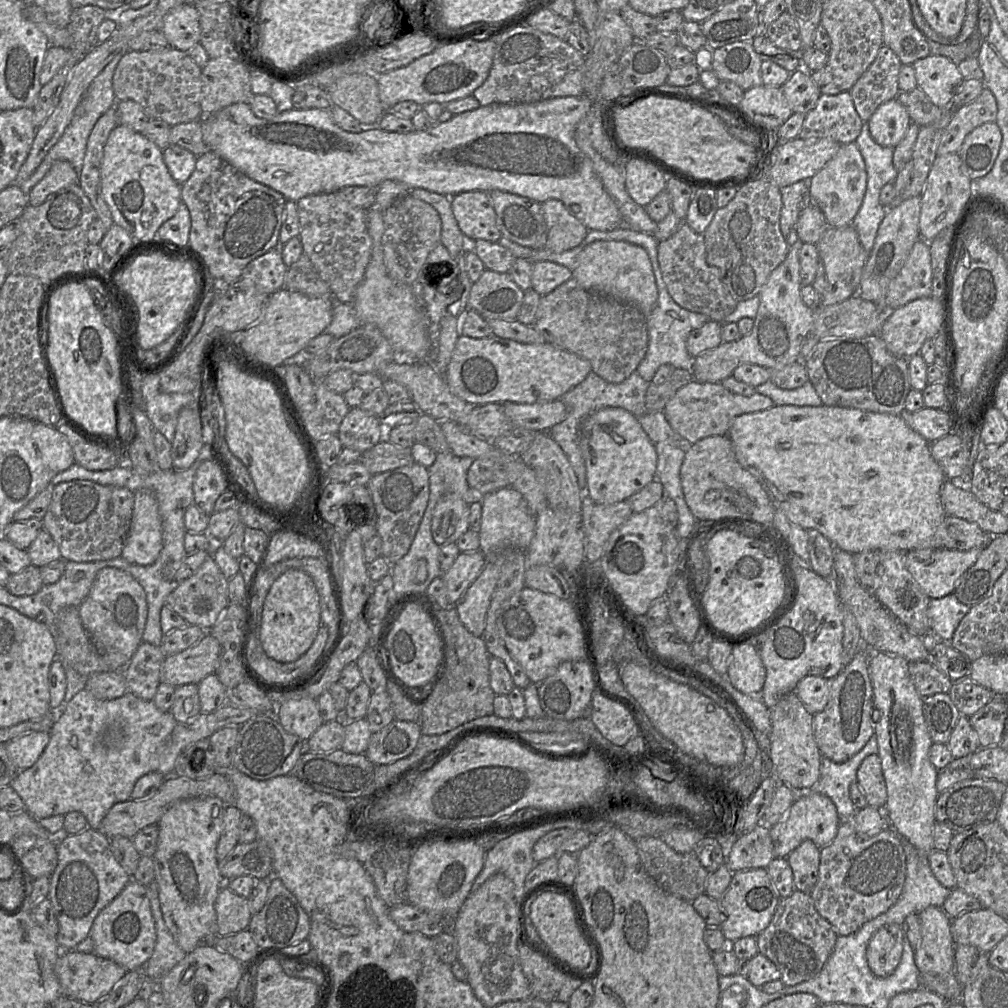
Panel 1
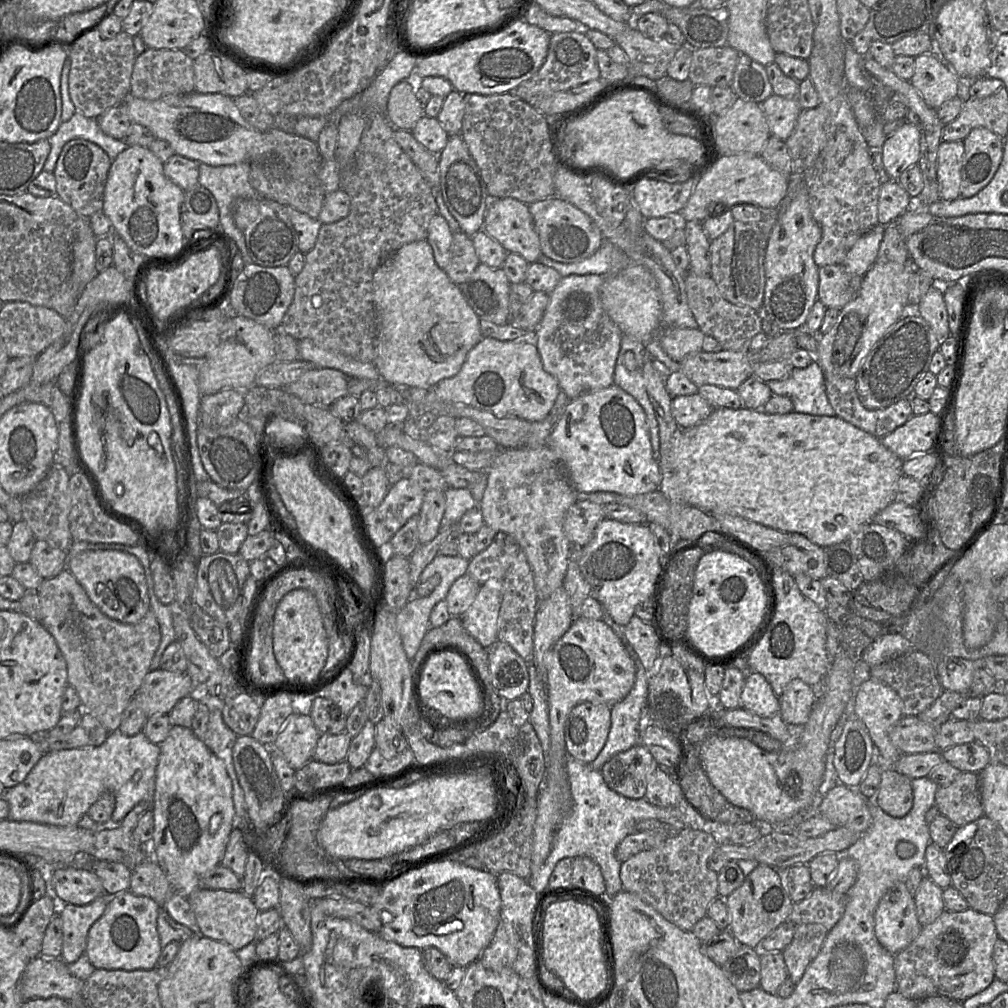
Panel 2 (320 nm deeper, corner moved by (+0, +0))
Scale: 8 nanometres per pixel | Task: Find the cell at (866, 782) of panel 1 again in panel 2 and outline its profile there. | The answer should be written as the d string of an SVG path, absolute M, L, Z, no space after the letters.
M884 767L879 790L874 799L884 813L894 818L902 818L913 806L911 779L898 773L892 767Z

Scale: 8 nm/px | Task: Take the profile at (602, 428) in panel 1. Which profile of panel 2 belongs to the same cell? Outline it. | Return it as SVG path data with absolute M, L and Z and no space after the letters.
M615 385L571 399L551 431L547 439L547 445L554 451L559 463L577 492L612 492L625 496L634 496L656 491L660 487L660 468L653 454L645 413L639 403L630 394Z

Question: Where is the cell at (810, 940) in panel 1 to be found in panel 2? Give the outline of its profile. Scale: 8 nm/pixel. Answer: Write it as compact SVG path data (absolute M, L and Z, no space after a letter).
M799 924L795 926L791 943L782 951L788 969L788 977L796 985L809 964L819 954L828 931L821 924Z

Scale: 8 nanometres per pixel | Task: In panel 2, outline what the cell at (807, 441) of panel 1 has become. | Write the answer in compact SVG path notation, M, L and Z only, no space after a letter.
M742 406L738 409L714 408L703 421L689 429L681 429L674 440L674 470L677 477L677 501L711 515L735 515L752 520L781 532L799 533L811 542L829 547L848 541L849 537L870 523L881 510L895 501L903 460L886 448L881 439L854 426L838 416L816 416L792 411L787 414L768 414Z

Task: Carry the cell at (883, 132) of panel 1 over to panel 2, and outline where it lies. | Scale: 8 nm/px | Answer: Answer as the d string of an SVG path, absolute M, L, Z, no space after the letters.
M905 121L889 136L882 148L883 167L891 178L897 181L900 175L920 159L920 133L912 123Z

